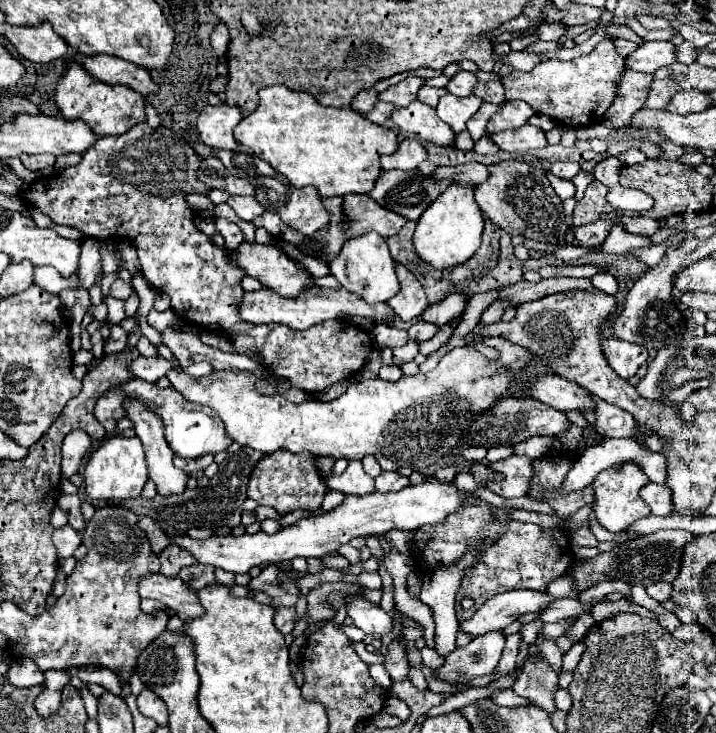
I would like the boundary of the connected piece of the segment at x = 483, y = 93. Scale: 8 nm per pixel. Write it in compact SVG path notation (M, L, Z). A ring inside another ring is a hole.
M497 80L477 82L477 86L473 88L473 94L485 102L491 102L491 104L503 104L505 102L505 90L503 90L501 82L497 82Z

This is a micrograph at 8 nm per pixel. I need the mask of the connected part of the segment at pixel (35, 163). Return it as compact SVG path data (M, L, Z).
M21 154L19 158L21 158L23 166L29 170L43 170L43 168L49 168L55 164L55 156L51 156L51 154L37 154L37 156Z

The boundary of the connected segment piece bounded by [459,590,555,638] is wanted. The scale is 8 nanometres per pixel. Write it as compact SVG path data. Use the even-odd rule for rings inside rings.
M513 590L489 598L469 620L459 624L459 632L469 636L481 636L487 632L503 630L525 612L545 610L555 598L547 592L535 590Z

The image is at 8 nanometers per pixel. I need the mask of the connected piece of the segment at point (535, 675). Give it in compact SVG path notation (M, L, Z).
M527 658L517 682L513 684L515 694L529 698L539 708L547 710L549 714L555 710L553 694L559 690L557 686L557 672L547 664L545 658Z

